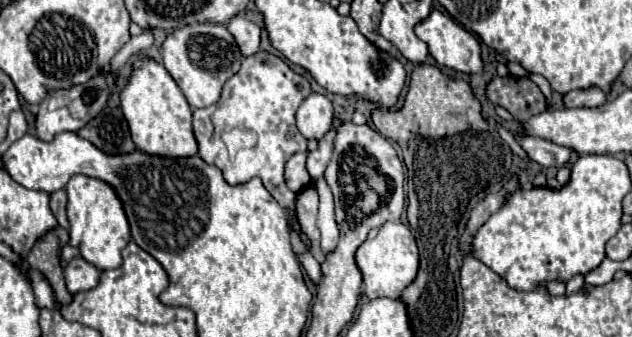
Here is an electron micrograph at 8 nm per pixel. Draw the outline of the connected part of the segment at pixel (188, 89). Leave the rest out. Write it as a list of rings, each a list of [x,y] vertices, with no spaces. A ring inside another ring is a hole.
[[[194,24],[174,30],[164,40],[162,54],[166,70],[176,80],[192,108],[216,104],[224,82],[240,70],[242,62],[242,54],[238,50],[234,36],[226,30],[226,26],[220,24]]]

